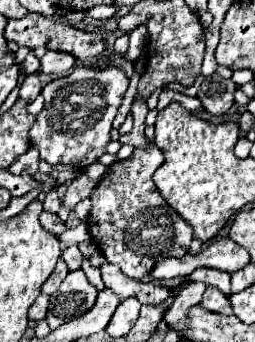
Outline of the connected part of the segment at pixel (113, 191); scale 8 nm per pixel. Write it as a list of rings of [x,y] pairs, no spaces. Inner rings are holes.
[[[149,141],[147,147],[135,149],[131,157],[115,161],[91,195],[93,209],[87,217],[89,233],[107,261],[133,279],[141,279],[141,271],[153,267],[155,257],[167,255],[171,247],[175,247],[173,253],[179,257],[179,251],[189,249],[193,239],[191,227],[165,203],[151,179],[161,163],[161,149]]]

